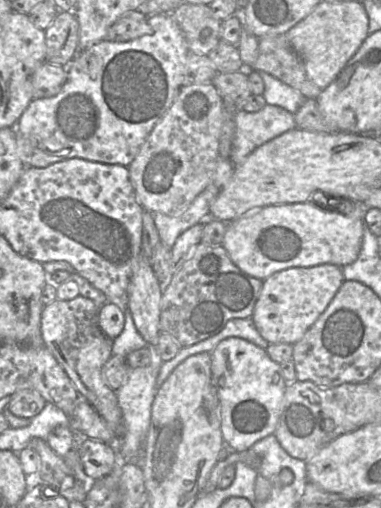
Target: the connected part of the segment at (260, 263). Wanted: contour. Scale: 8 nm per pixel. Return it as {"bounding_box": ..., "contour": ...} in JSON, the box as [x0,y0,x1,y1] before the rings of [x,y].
{"bounding_box":[222,201,365,280],"contour":[[[343,201],[337,210],[307,202],[276,204],[255,209],[227,223],[222,246],[232,262],[244,273],[265,280],[291,267],[352,264],[359,256],[365,227],[363,203]]]}

